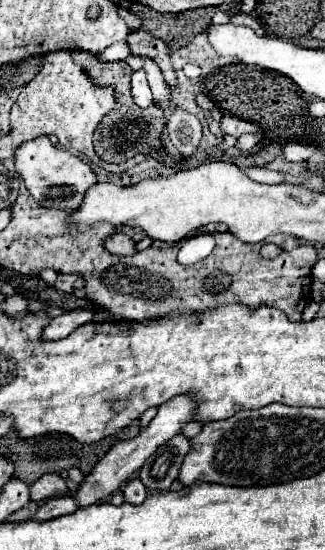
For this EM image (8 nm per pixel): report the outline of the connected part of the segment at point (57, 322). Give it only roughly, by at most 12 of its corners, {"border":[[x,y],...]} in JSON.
{"border":[[90,310],[64,312],[42,330],[42,340],[62,340],[92,320]]}

